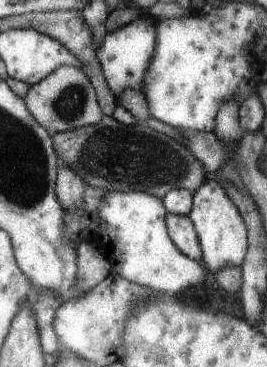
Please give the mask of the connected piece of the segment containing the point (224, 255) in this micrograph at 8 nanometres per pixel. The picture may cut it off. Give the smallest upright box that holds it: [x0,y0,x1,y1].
[188,178,248,274]

